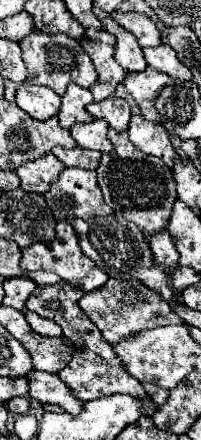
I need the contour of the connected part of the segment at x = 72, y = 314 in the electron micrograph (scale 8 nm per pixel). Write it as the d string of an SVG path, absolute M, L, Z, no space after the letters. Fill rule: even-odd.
M57 282L57 284L45 284L45 286L37 286L35 292L29 296L25 308L37 312L39 316L45 316L45 318L53 318L59 322L59 326L63 328L63 334L67 340L71 340L77 348L85 348L85 350L91 350L103 358L109 360L109 352L113 352L111 344L103 338L103 334L99 332L99 328L95 328L95 324L91 324L91 320L87 320L87 314L79 308L79 298L83 296L85 292L79 288L79 286L73 286L69 282Z

